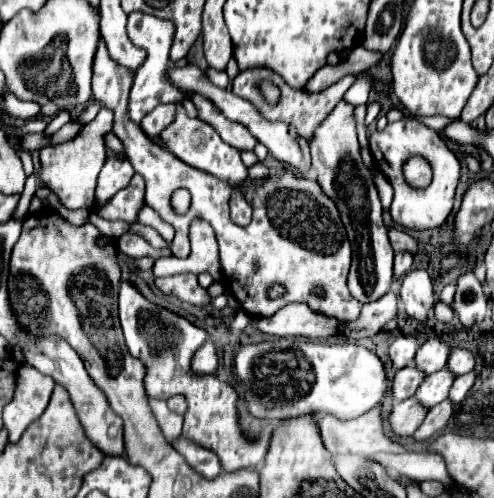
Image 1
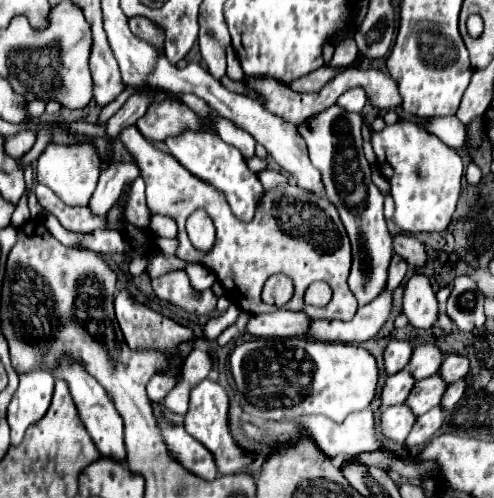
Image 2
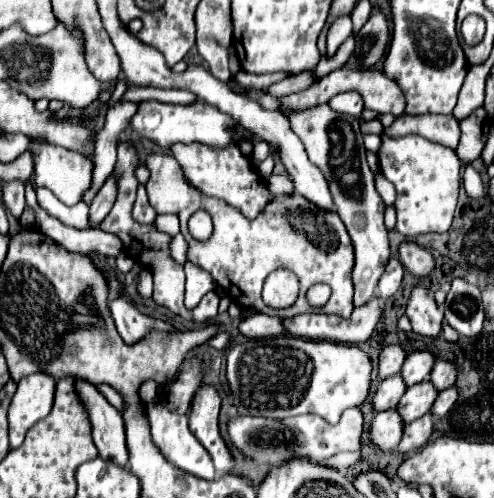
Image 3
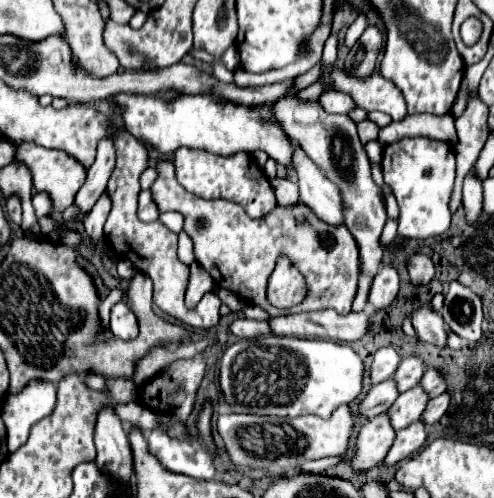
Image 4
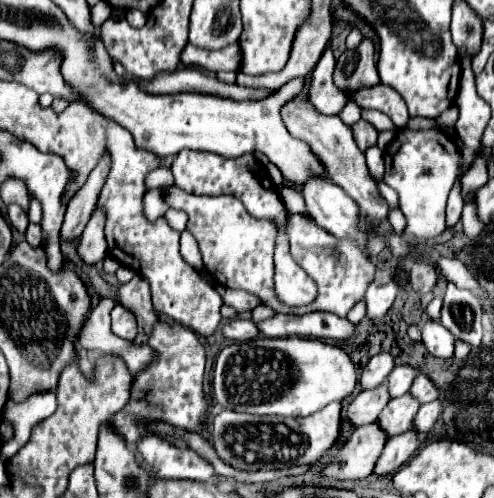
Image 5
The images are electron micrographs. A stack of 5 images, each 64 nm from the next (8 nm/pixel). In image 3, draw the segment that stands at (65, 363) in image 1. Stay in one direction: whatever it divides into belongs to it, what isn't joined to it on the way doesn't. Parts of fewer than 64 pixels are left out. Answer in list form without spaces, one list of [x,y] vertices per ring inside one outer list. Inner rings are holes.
[[[76,380],[76,388],[90,414],[92,436],[98,448],[98,456],[104,460],[112,460],[114,464],[120,464],[120,468],[126,468],[128,448],[124,436],[124,420],[120,412],[108,404],[108,400],[94,388],[94,384]]]

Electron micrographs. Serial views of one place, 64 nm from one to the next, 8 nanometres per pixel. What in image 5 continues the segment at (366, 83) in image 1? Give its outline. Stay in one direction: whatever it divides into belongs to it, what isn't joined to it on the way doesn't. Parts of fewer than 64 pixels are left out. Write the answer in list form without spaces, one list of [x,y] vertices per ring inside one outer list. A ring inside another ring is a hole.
[[[327,47],[312,70],[310,86],[308,86],[308,102],[320,112],[320,114],[338,114],[344,104],[348,102],[348,96],[334,86],[333,72],[336,59],[331,47]]]

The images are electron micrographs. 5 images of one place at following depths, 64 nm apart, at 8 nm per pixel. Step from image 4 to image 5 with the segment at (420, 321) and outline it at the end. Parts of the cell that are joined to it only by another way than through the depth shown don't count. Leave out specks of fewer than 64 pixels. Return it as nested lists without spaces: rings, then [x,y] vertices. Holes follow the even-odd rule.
[[[428,320],[422,326],[422,342],[426,346],[426,350],[440,360],[452,360],[454,358],[454,344],[456,338],[452,336],[450,330],[446,330],[440,322]]]

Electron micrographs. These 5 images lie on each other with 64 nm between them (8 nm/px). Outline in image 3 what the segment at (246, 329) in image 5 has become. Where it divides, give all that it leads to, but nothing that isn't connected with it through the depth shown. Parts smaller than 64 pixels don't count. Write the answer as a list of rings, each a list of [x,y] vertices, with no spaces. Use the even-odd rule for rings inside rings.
[[[254,314],[250,318],[244,318],[238,324],[238,330],[246,338],[268,338],[268,336],[280,336],[280,334],[284,334],[284,330],[282,330],[282,318],[266,316],[266,314]]]

